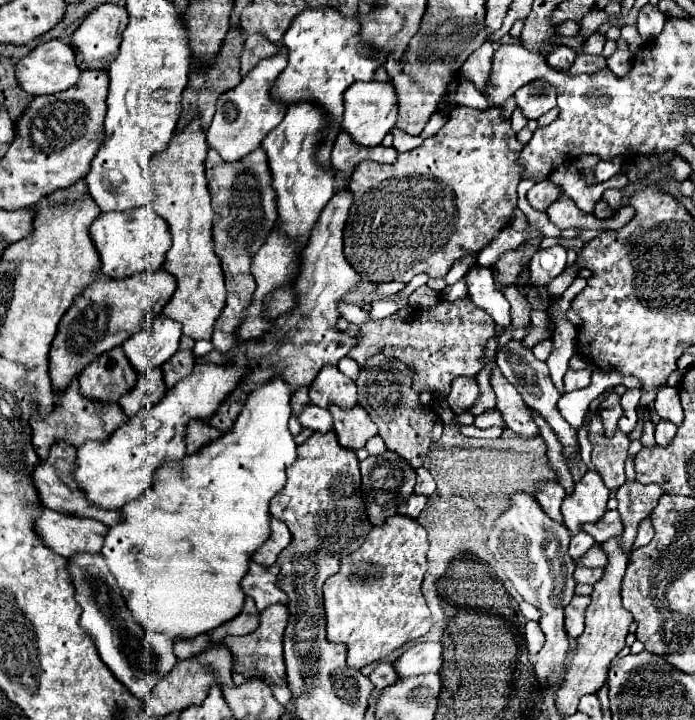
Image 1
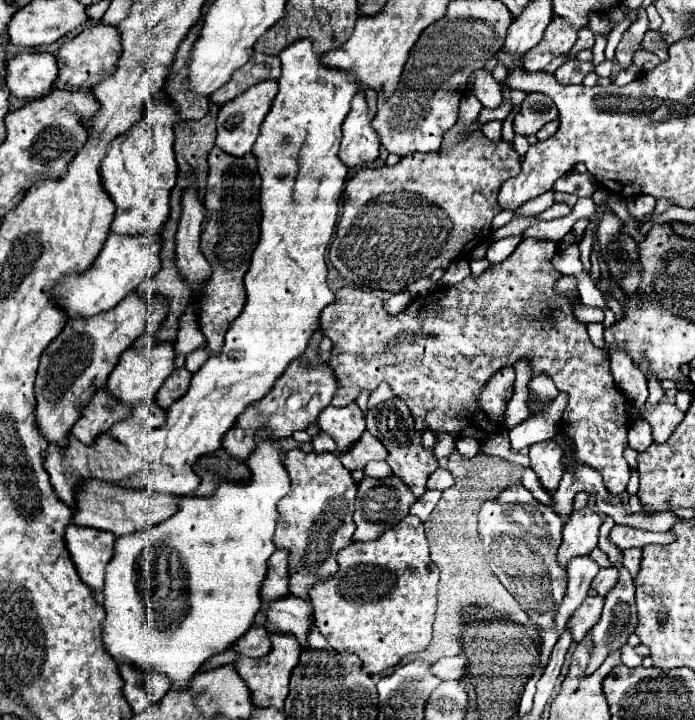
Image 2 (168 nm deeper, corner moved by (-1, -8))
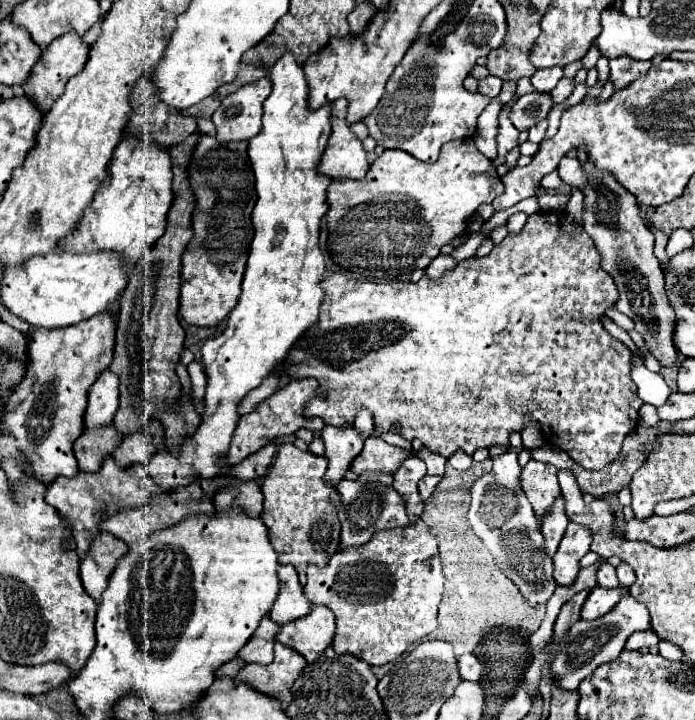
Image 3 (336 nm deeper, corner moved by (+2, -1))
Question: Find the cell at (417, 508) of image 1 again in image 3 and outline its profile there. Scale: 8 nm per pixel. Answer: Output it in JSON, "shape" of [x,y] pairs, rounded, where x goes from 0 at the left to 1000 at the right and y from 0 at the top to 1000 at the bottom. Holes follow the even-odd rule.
{"shape":[[[613,660],[604,671],[601,671],[601,676],[604,676],[604,688],[607,688],[607,693],[613,696],[619,688],[622,688],[622,682],[627,679],[627,674],[633,671],[633,660],[627,660],[627,663],[619,663],[619,660]]]}

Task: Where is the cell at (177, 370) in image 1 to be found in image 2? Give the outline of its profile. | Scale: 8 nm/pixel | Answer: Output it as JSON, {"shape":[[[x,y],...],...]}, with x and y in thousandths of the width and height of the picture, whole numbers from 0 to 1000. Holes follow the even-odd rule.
{"shape":[[[263,508],[263,511],[255,511],[237,531],[235,536],[229,539],[226,544],[226,561],[240,569],[255,553],[260,553],[266,547],[266,542],[272,539],[272,531],[275,531],[275,517]]]}

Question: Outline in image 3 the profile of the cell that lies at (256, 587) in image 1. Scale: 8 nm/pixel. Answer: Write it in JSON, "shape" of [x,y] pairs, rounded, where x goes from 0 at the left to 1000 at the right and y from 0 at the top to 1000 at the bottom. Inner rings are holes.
{"shape":[[[449,840],[449,851],[403,871],[400,890],[420,899],[443,921],[452,921],[469,899],[478,896],[483,879],[481,851],[466,840]]]}

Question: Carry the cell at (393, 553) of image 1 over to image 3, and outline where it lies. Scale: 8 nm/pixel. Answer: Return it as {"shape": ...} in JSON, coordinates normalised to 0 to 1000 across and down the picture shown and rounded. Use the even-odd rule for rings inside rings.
{"shape":[[[604,721],[599,729],[584,735],[541,740],[541,746],[535,746],[535,751],[521,760],[489,763],[466,790],[446,785],[443,810],[437,813],[437,826],[449,840],[466,840],[483,854],[483,885],[478,896],[481,904],[486,910],[509,910],[529,924],[564,921],[578,913],[596,893],[616,885],[627,874],[636,821],[639,799],[630,774],[630,751]]]}

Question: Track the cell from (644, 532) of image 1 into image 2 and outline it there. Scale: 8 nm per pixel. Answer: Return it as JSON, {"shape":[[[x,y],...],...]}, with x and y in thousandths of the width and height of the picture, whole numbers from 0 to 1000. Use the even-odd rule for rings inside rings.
{"shape":[[[905,761],[896,767],[896,783],[908,794],[908,800],[917,800],[922,781],[922,761]]]}

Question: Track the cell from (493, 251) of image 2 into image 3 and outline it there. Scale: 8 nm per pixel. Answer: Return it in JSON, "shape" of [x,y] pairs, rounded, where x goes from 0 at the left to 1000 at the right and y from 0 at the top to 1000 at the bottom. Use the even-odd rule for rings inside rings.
{"shape":[[[748,293],[748,296],[740,296],[740,299],[731,304],[731,310],[728,310],[728,313],[731,313],[731,321],[734,321],[734,324],[745,324],[745,321],[754,315],[757,304],[760,304],[757,296],[751,296],[751,293]]]}

